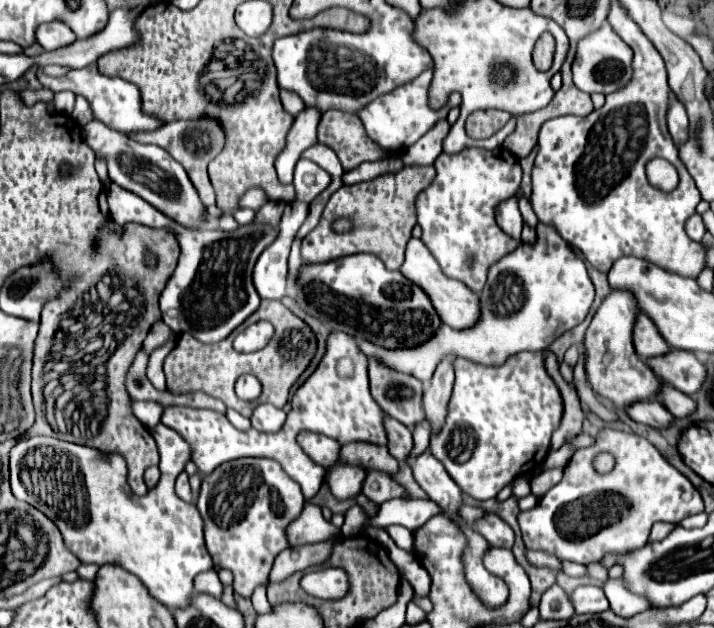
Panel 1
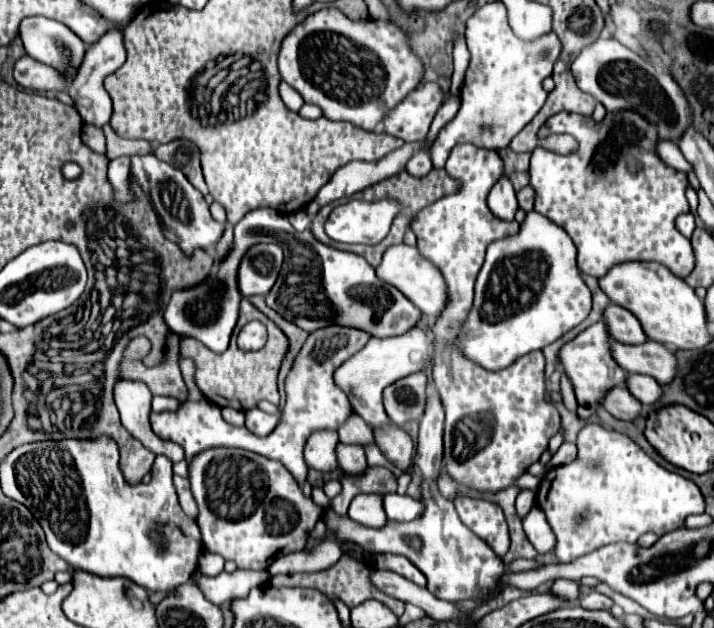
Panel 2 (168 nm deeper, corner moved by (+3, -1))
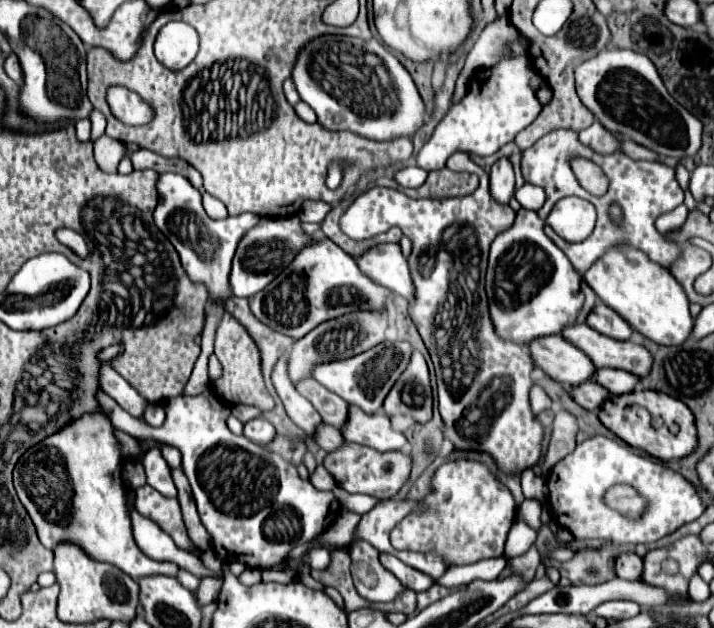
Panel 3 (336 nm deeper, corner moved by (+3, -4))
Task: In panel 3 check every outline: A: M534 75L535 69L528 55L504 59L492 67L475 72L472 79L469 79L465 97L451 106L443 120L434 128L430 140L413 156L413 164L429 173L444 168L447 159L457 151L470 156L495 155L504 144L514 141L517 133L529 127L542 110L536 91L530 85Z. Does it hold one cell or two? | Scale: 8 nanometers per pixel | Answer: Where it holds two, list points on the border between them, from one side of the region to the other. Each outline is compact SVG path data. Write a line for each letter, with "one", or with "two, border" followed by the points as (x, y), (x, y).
A: one

